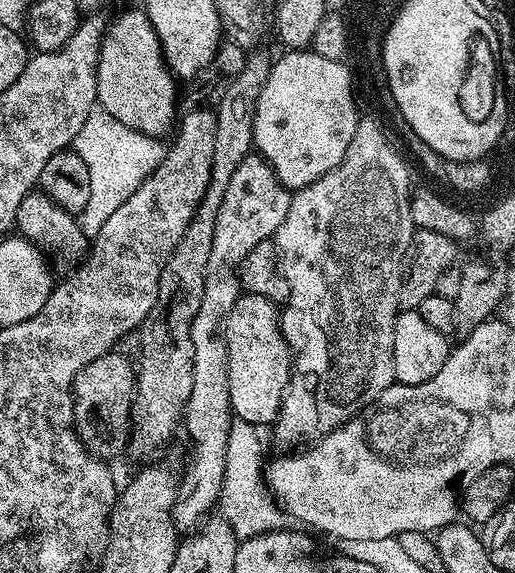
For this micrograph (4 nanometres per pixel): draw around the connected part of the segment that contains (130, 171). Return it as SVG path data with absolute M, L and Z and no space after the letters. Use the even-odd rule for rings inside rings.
M93 110L81 126L73 145L73 151L79 155L81 162L89 169L89 202L85 202L85 210L78 213L77 219L83 235L93 238L105 226L105 221L115 213L149 178L156 166L163 161L164 141L158 136L146 136L125 122L117 122L109 113Z

